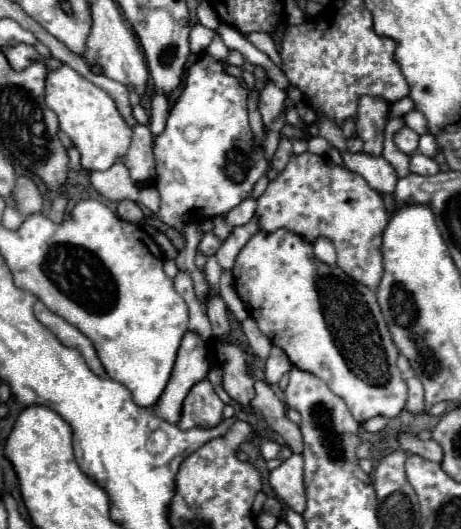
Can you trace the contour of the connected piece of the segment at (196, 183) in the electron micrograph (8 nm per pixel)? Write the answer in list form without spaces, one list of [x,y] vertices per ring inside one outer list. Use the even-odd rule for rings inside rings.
[[[216,34],[212,44],[206,48],[204,56],[190,66],[184,90],[166,120],[166,130],[156,138],[154,146],[156,184],[160,192],[158,218],[162,222],[192,222],[226,214],[250,196],[256,180],[266,172],[264,150],[254,142],[246,142],[254,140],[248,126],[248,110],[246,110],[248,90],[240,86],[238,78],[226,74],[224,70],[226,56],[228,48]]]

